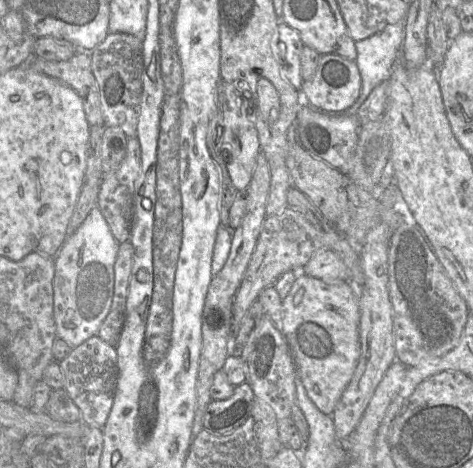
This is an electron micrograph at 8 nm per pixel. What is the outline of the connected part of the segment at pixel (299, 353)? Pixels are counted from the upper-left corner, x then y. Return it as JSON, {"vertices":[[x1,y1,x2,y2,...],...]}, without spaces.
{"vertices":[[298,273,286,298,282,299,281,329,311,401,332,416,350,384,361,354,360,303,349,281,323,281]]}

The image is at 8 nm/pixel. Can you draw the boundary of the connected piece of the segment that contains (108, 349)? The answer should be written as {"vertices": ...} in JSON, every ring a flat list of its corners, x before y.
{"vertices":[[94,335,58,362,64,376,64,389,81,412,81,421,89,427,103,428,112,408,118,382,116,348]]}

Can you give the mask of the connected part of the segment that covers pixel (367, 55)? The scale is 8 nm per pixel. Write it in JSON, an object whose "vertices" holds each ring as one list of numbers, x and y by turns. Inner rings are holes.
{"vertices":[[405,20,356,42,355,62,362,79,361,93,350,108,339,114,357,115,372,90,390,79,393,64,402,52,404,40]]}

